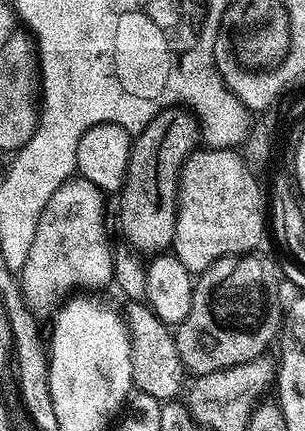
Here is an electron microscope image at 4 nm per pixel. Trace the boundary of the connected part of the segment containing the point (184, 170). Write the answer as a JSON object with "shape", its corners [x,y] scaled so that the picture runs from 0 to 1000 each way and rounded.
{"shape":[[[659,341],[600,376],[580,415],[580,506],[561,587],[620,633],[652,638],[734,596],[826,589],[839,580],[830,575],[866,555],[869,531],[875,541],[875,457],[866,445],[856,450],[843,413],[846,404],[803,383],[793,357],[761,346]]]}

